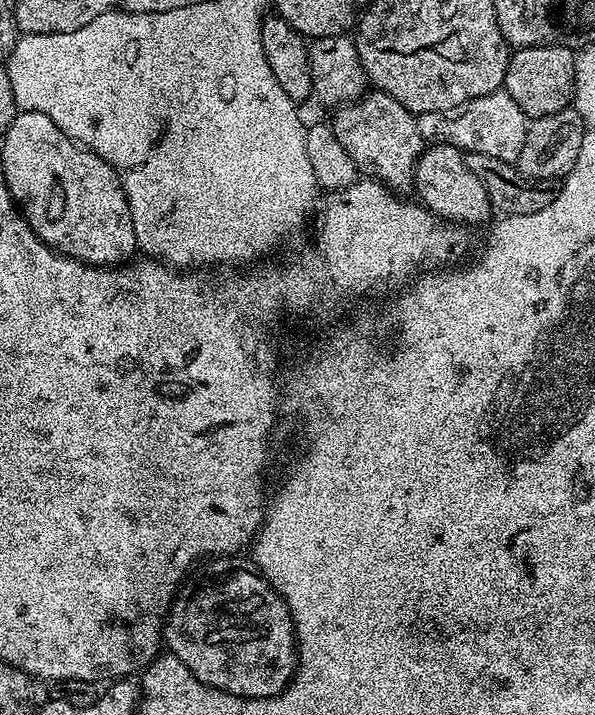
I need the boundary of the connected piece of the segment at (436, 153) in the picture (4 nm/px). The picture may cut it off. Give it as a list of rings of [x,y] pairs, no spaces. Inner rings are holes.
[[[428,144],[425,147],[416,163],[414,192],[421,196],[417,197],[429,212],[457,226],[487,225],[488,215],[493,215],[494,212],[486,189],[482,187],[482,181],[467,168],[464,153],[449,144]]]

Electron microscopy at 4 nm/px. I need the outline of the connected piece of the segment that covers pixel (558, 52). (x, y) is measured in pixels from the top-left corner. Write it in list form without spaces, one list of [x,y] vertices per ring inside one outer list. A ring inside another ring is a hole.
[[[562,46],[515,49],[508,58],[503,91],[518,102],[529,121],[558,114],[573,103],[576,95],[576,52]]]

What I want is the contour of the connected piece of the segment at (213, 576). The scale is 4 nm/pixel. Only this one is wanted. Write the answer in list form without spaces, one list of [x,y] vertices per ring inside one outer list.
[[[221,556],[209,559],[199,569],[199,572],[201,571],[200,580],[189,578],[180,585],[180,591],[176,593],[170,605],[170,611],[164,621],[162,640],[166,645],[167,651],[171,655],[178,657],[182,662],[182,666],[186,666],[186,670],[190,670],[190,674],[194,674],[194,678],[198,678],[198,682],[210,686],[213,690],[232,692],[236,697],[245,699],[275,698],[291,683],[292,677],[296,675],[298,663],[298,641],[296,631],[292,625],[292,619],[290,618],[289,604],[269,586],[267,580],[259,572],[253,570],[247,563],[244,565],[242,561],[236,559],[240,558]]]

